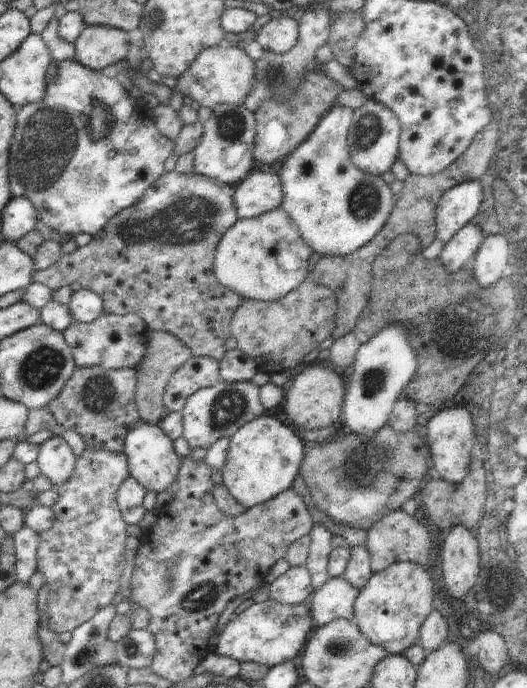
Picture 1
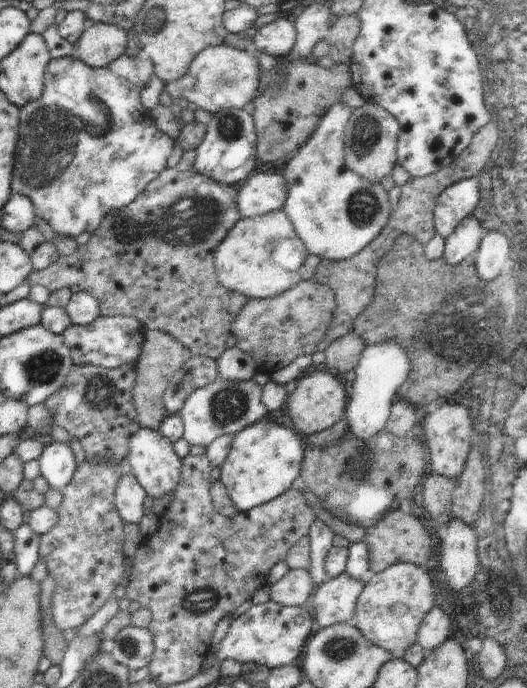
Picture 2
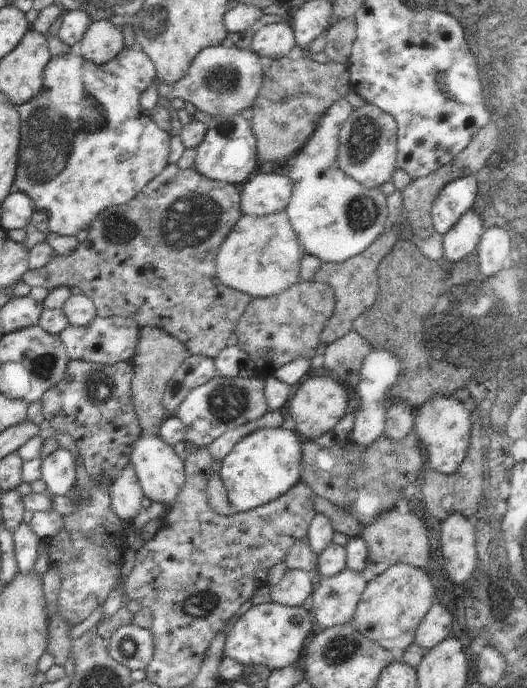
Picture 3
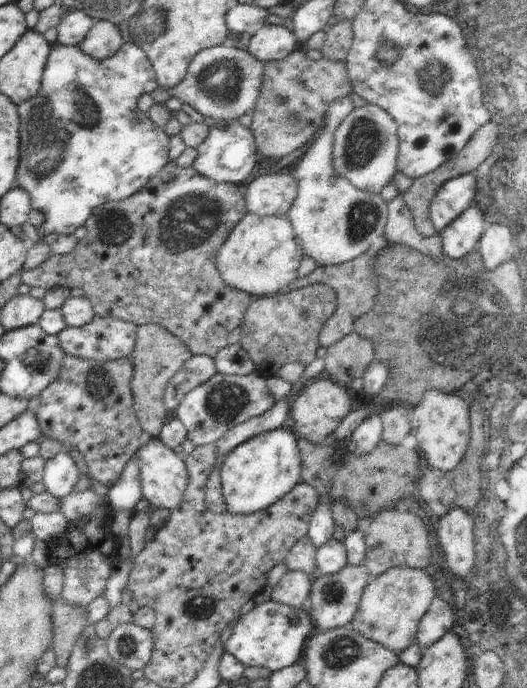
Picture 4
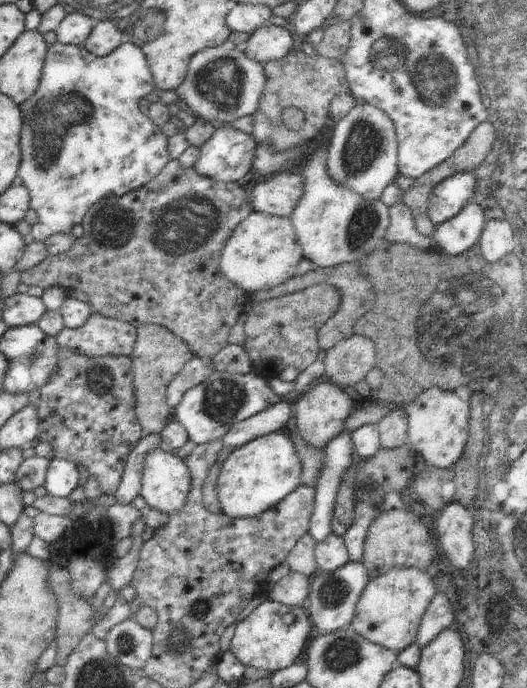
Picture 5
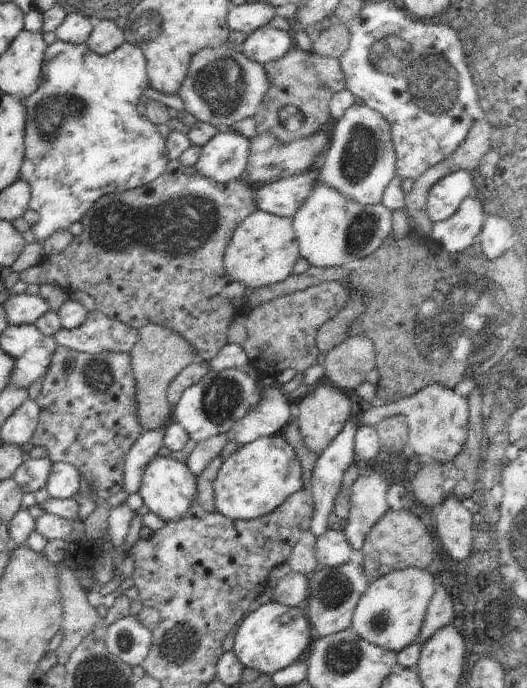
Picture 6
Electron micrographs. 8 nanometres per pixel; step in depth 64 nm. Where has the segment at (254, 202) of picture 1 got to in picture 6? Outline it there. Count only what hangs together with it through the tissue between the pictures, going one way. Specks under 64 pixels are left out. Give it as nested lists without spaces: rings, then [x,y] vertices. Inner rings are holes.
[[[310,170],[255,188],[257,208],[279,217],[292,218],[311,195],[319,175],[319,171]]]

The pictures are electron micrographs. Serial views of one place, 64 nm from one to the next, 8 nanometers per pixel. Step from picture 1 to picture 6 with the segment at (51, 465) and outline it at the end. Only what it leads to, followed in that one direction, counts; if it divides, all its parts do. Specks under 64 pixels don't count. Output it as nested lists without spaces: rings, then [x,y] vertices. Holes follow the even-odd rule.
[[[58,461],[51,466],[45,489],[52,499],[71,499],[80,486],[80,473],[70,463]]]

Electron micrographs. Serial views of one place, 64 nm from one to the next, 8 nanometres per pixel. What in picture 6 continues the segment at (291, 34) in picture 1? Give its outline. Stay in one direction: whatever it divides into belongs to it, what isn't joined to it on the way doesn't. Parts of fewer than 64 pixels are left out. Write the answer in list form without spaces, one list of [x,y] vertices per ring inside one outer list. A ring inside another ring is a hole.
[[[265,25],[249,35],[240,51],[251,61],[265,65],[284,56],[292,44],[294,40],[288,32]]]

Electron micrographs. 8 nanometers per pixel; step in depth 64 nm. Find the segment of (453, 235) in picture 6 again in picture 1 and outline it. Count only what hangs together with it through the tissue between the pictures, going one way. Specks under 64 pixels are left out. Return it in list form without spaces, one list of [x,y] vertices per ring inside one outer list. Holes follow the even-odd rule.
[[[475,220],[468,221],[450,240],[441,252],[441,261],[448,272],[456,272],[461,266],[472,261],[486,235]]]

